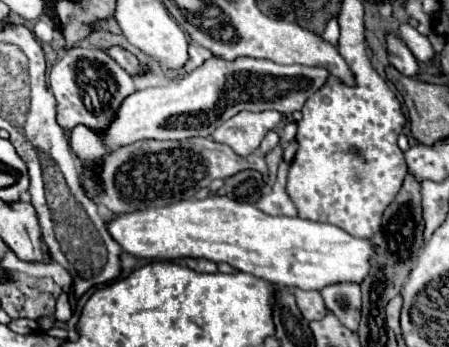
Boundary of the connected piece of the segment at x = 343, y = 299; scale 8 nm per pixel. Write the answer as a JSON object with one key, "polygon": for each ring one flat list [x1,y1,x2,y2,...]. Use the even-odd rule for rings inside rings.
{"polygon":[[327,285,321,289,325,305,341,319,343,325,357,331,361,315,361,289,359,285]]}

